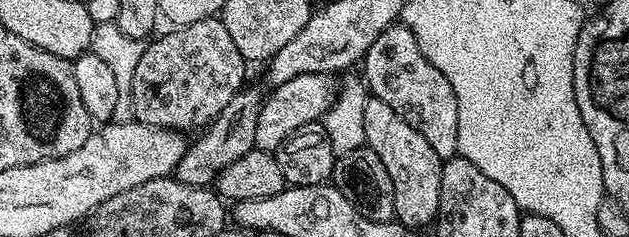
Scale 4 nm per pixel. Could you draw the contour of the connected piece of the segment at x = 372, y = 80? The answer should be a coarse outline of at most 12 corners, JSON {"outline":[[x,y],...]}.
{"outline":[[408,27],[361,60],[374,98],[439,159],[457,149],[457,97]]}

